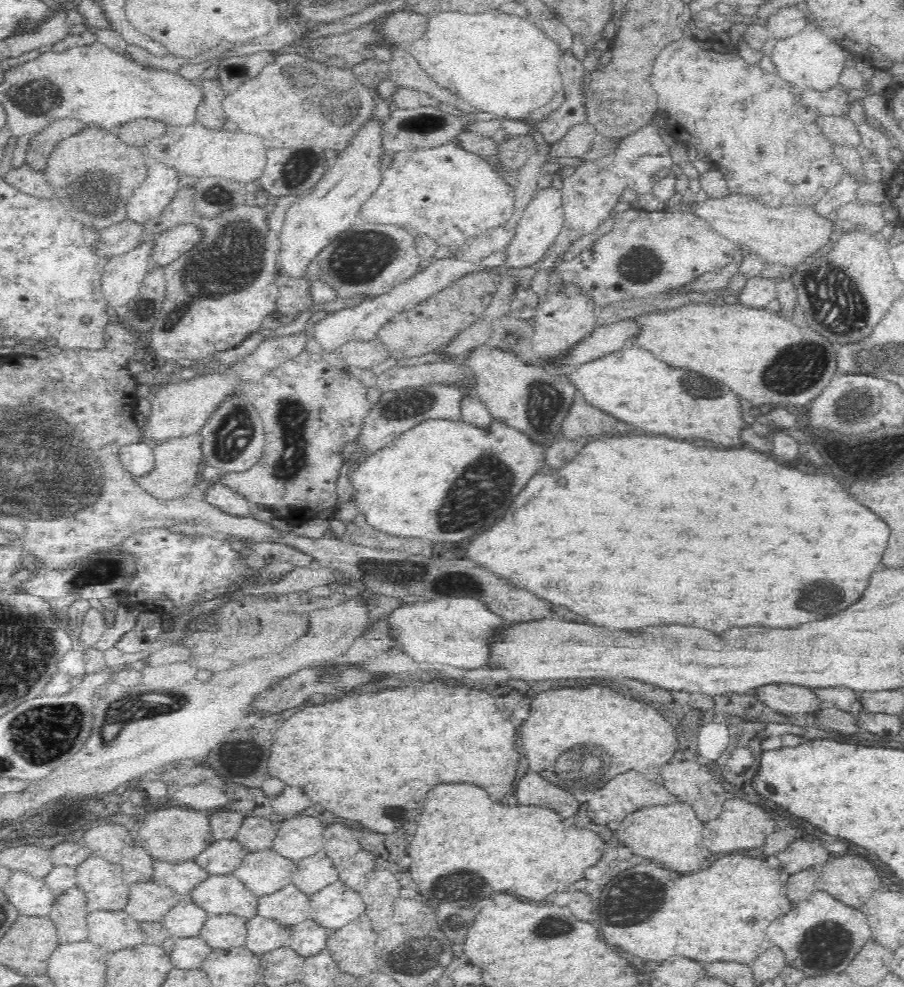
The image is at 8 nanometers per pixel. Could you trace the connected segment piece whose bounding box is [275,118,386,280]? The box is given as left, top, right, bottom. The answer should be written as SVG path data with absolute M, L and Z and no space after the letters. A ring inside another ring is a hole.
M373 118L369 119L350 139L348 146L338 152L336 160L328 165L322 180L304 198L299 198L296 203L288 208L282 230L279 233L280 252L277 253L275 262L276 276L283 274L287 278L295 278L296 280L305 278L308 264L315 261L317 255L324 251L340 232L344 231L345 228L352 227L354 218L358 216L360 206L378 188L378 184L382 180L379 168L382 166L382 158L384 158L386 149L381 144L380 132L381 122L373 120Z

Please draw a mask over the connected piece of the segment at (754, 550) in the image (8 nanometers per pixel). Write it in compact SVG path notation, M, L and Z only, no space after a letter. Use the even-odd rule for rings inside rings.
M614 436L590 440L574 456L574 460L566 462L558 470L546 466L536 472L516 494L506 514L468 544L468 559L472 564L480 564L494 574L510 578L514 584L524 586L548 602L566 606L572 614L584 616L590 624L596 626L642 630L646 626L686 624L722 632L722 628L750 624L790 628L808 620L816 620L816 616L830 612L830 608L846 608L846 604L856 600L858 592L862 592L866 586L866 576L870 576L874 564L880 560L884 544L886 526L882 526L882 520L878 520L852 496L848 496L834 478L810 476L786 468L778 464L771 453L761 453L750 446L740 450L710 450L664 436Z

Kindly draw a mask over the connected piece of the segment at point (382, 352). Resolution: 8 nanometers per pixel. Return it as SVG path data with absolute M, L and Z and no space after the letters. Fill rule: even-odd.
M377 339L348 340L338 349L338 352L345 358L347 365L360 369L375 368L390 356L386 346Z

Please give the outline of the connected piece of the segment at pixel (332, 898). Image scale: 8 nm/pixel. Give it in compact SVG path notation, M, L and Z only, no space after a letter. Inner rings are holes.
M340 880L309 895L309 902L310 914L320 926L326 928L338 928L365 910L360 894Z

